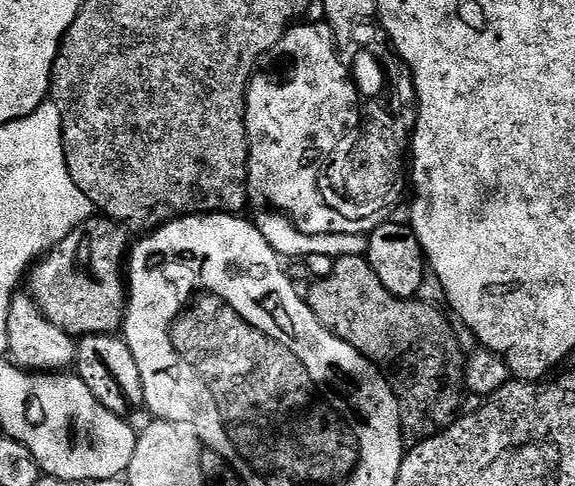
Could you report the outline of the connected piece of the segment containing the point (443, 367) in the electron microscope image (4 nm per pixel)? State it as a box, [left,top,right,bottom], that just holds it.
[306,256,465,443]

